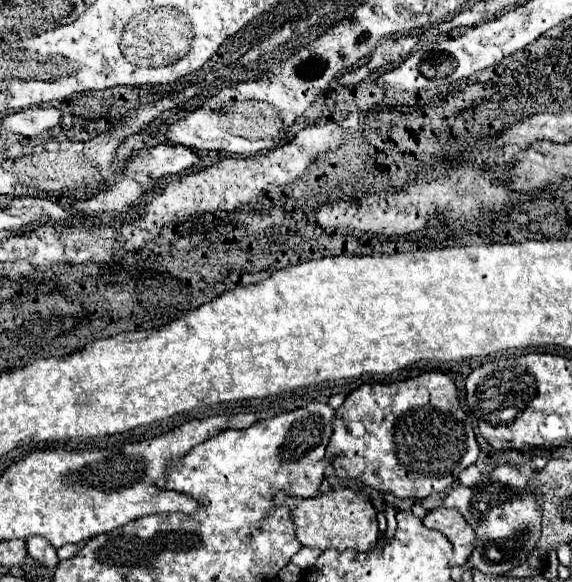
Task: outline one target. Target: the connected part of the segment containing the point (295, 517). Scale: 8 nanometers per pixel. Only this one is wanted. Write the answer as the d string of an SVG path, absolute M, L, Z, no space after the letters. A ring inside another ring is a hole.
M332 489L324 495L316 495L310 499L290 497L280 493L276 501L278 505L290 507L290 519L296 527L296 539L300 541L302 547L320 549L320 551L352 549L360 553L360 551L368 551L380 537L376 509L372 507L370 499L364 493L358 493L352 489Z

